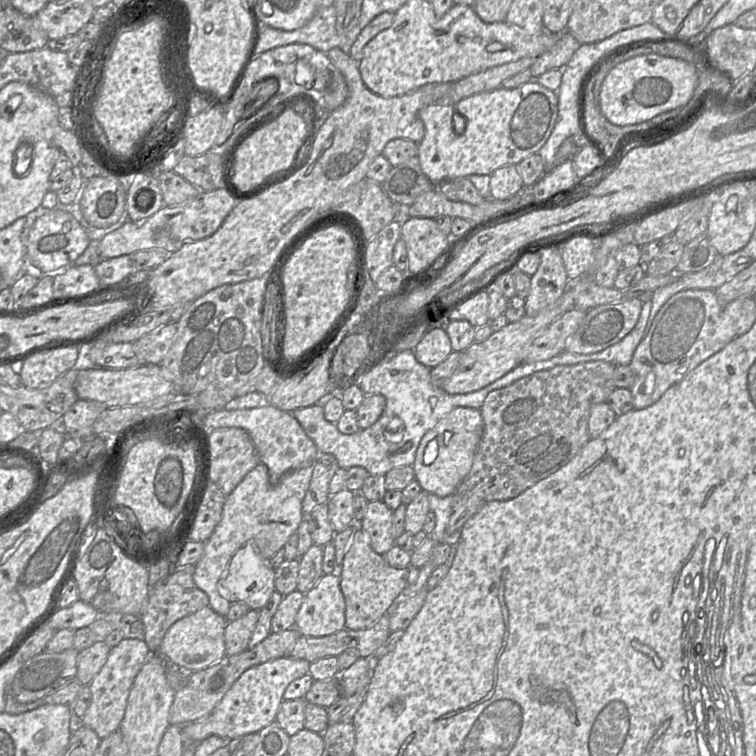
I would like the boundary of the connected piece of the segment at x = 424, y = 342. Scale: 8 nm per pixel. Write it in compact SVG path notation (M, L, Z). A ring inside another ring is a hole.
M442 327L429 329L413 349L416 360L429 368L438 366L452 351L450 338Z

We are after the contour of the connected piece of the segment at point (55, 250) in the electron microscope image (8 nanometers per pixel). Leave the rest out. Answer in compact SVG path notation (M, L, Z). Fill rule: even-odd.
M60 209L49 210L35 221L27 239L27 258L42 272L73 265L90 243L86 230L72 214Z

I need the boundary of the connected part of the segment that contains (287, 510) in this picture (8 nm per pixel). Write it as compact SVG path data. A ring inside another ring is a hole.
M259 462L258 465L252 469L244 478L243 480L236 486L236 488L226 496L224 505L223 505L223 510L222 510L222 517L221 520L219 521L219 523L216 525L213 533L211 534L211 536L205 541L204 543L204 551L203 551L203 555L200 558L200 560L195 564L195 570L194 570L194 574L193 574L193 580L195 582L195 584L197 585L197 587L199 589L201 589L203 592L206 590L209 594L210 594L210 598L208 596L209 599L209 607L215 611L216 613L222 615L222 616L226 616L230 605L232 604L232 602L228 601L227 599L223 598L217 589L217 583L218 581L225 575L226 571L227 571L227 566L228 563L230 561L230 559L232 558L232 556L235 554L235 552L242 547L244 544L246 543L253 543L254 547L256 548L257 552L265 559L265 560L270 560L279 550L283 549L286 542L288 541L289 537L296 533L297 528L300 524L300 522L303 520L304 518L304 514L302 511L302 502L303 499L305 497L305 494L307 492L307 489L310 485L310 481L311 481L311 477L312 477L312 473L313 473L313 464L301 467L299 469L296 469L292 472L286 473L282 479L280 480L280 482L276 485L271 485L269 482L269 471L268 468L266 467L266 465L264 465L263 463Z

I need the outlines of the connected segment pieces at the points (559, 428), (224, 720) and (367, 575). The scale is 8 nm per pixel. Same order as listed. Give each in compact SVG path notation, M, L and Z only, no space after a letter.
M605 361L559 365L535 372L509 386L491 391L479 409L484 425L483 434L471 470L453 494L454 504L445 528L446 537L461 530L486 503L515 498L570 462L591 439L588 432L591 407L597 403L606 403L608 396L616 388L613 380L615 369L614 364Z
M283 656L247 669L230 687L213 711L199 721L182 725L182 733L188 743L199 743L210 736L231 740L259 732L276 719L287 686L309 673L308 661Z
M357 528L339 569L339 575L346 606L345 628L361 630L370 627L387 613L408 585L409 568L390 566L384 555L373 550L365 531Z

